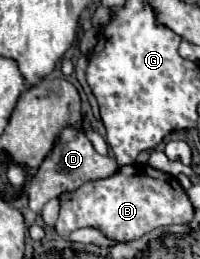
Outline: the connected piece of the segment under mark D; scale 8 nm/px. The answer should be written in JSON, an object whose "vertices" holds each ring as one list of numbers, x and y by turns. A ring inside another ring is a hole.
{"vertices":[[66,127,60,135,60,141,56,143,56,147,52,149,52,153,46,157,46,161,40,165,38,173,34,175,32,183,30,183,30,209,34,213,40,213,42,207,58,197,64,191,72,191,78,189,82,183,92,181,92,179,102,179,102,177,110,177,114,175,118,169,118,163,112,157,104,157,98,155,92,147,92,143,88,141,88,137,84,135,84,131]]}

